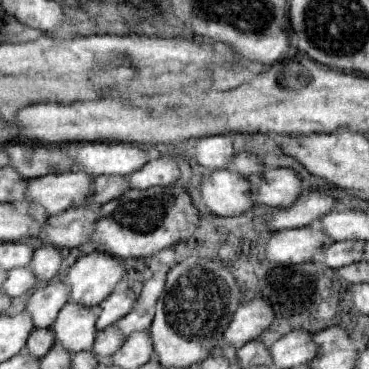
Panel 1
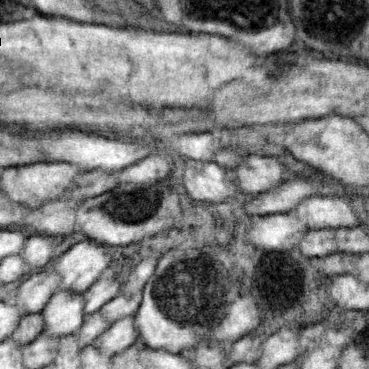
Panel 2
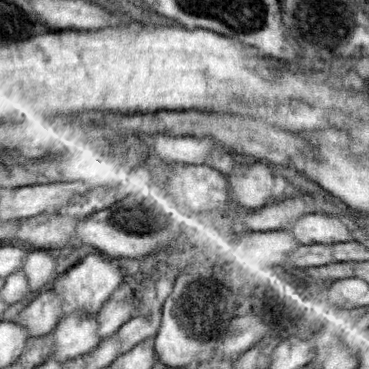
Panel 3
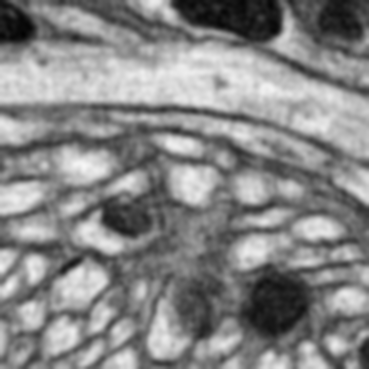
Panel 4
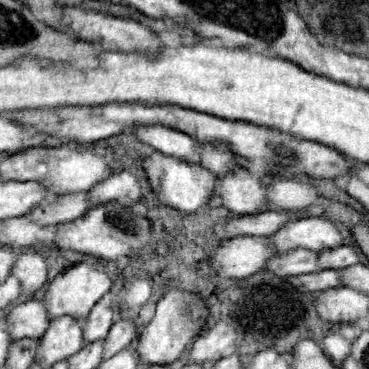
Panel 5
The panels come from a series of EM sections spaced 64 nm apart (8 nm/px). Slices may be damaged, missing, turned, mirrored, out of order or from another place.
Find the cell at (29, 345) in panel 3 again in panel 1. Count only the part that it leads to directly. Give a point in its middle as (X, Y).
(41, 342)

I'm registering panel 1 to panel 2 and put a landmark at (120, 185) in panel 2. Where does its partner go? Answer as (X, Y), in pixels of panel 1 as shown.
(124, 192)

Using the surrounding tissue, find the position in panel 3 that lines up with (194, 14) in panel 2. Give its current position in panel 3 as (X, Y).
(189, 8)

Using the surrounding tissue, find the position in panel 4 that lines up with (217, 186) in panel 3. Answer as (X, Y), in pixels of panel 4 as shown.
(224, 186)

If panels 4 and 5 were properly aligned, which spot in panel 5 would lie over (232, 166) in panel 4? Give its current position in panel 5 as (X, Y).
(229, 171)

